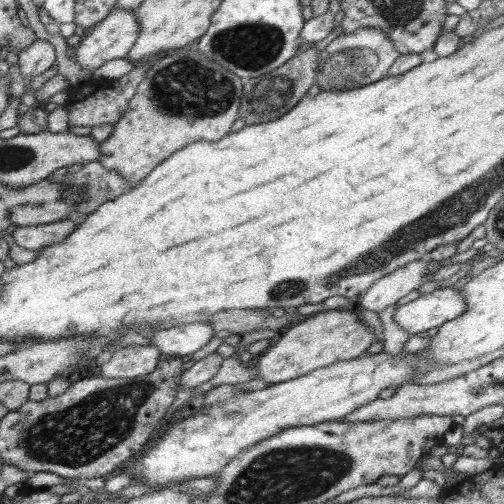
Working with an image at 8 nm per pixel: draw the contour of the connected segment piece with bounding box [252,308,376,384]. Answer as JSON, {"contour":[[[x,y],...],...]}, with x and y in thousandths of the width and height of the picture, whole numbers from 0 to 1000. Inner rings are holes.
{"contour":[[[710,611],[700,619],[647,615],[577,641],[500,718],[506,750],[536,762],[567,758],[603,746],[629,730],[643,730],[665,718],[704,712],[720,704],[746,675],[738,649],[722,643],[708,621]]]}

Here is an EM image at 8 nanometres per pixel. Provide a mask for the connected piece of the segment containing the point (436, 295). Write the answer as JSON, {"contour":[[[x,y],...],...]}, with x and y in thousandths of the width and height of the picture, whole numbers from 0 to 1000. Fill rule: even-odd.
{"contour":[[[897,567],[863,573],[802,607],[786,607],[780,635],[810,663],[825,665],[909,633],[925,619],[925,601],[919,583]]]}

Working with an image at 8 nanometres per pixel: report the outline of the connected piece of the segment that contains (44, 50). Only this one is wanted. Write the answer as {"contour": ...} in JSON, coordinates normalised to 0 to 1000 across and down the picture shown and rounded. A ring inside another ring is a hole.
{"contour":[[[71,77],[56,97],[36,105],[40,147],[50,157],[73,153],[109,127],[111,103],[97,81]]]}

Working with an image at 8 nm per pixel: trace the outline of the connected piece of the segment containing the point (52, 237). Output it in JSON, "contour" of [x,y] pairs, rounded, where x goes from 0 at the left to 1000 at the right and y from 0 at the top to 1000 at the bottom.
{"contour":[[[129,435],[103,444],[26,450],[22,466],[36,488],[79,500],[95,486],[127,478],[151,450],[147,438]]]}

